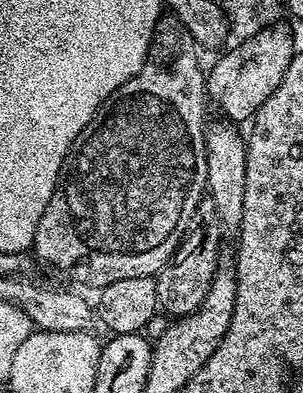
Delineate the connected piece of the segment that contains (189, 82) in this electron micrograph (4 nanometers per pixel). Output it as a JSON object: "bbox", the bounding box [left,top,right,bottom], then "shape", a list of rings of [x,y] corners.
{"bbox":[32,16,208,288],"shape":[[[173,16],[161,17],[156,23],[156,31],[152,33],[152,40],[148,43],[148,59],[144,66],[126,84],[122,84],[100,105],[98,112],[78,132],[74,144],[68,150],[64,166],[60,169],[60,180],[56,183],[54,192],[46,204],[46,212],[42,212],[42,220],[38,220],[36,235],[32,241],[34,254],[48,266],[56,270],[65,270],[76,282],[84,286],[103,288],[118,280],[131,278],[150,278],[156,276],[160,269],[167,264],[167,260],[175,252],[182,238],[186,234],[187,221],[190,220],[195,209],[195,200],[205,194],[208,185],[208,169],[206,168],[206,152],[204,151],[204,104],[206,105],[205,79],[206,74],[200,71],[200,62],[196,59],[198,47],[188,32],[188,28]]]}

